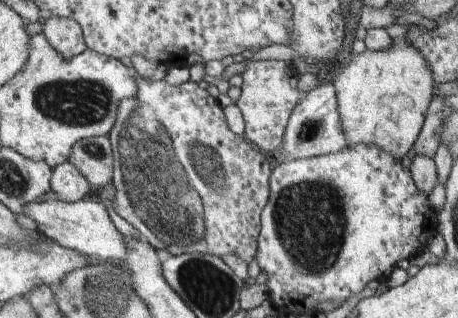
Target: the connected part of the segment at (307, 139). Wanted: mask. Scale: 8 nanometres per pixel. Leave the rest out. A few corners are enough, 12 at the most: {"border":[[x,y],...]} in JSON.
{"border":[[333,83],[319,84],[291,112],[287,159],[347,147]]}

